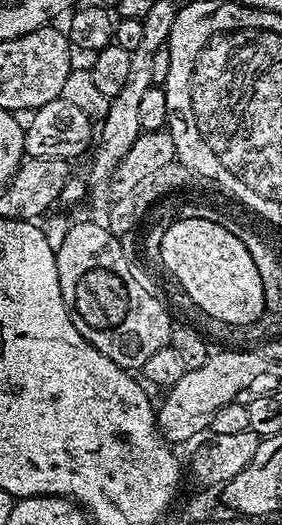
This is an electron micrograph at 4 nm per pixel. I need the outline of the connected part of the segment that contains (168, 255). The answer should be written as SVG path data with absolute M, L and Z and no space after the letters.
M189 214L189 216L184 216L181 220L176 220L172 225L165 227L163 229L164 235L164 255L158 258L159 263L163 265L164 268L172 264L172 267L166 270L169 277L173 277L180 283L180 288L205 312L208 316L213 316L216 320L221 320L224 324L242 324L242 326L252 325L252 316L256 316L256 312L260 312L260 276L256 276L256 268L252 268L252 260L248 260L248 252L244 252L244 248L239 248L236 245L236 240L231 240L228 233L222 234L222 230L214 230L213 224L209 222L204 217L200 217L195 214Z

